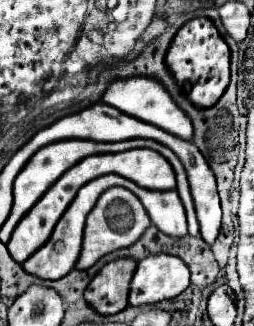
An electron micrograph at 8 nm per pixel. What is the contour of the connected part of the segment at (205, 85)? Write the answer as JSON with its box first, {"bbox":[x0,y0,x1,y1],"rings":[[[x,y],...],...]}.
{"bbox":[166,17,230,109],"rings":[[[198,17],[180,27],[172,39],[166,55],[166,67],[172,71],[186,99],[190,99],[190,103],[198,109],[208,109],[218,103],[230,83],[230,49],[220,37],[214,23],[206,17]]]}

